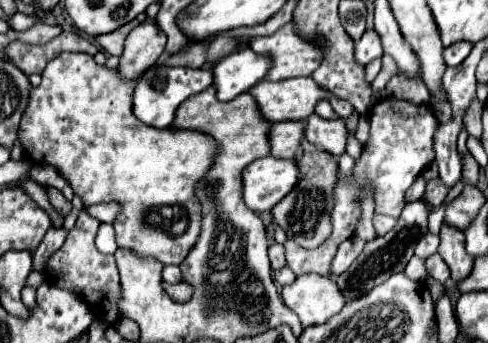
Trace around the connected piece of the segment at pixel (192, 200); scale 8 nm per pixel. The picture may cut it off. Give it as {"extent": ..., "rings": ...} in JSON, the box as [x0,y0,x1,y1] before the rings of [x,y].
{"extent":[18,53,220,265],"rings":[[[60,53],[46,65],[42,83],[30,91],[30,103],[24,111],[18,139],[32,161],[54,165],[86,207],[110,201],[122,205],[122,213],[114,221],[118,247],[132,249],[140,257],[154,257],[164,265],[180,265],[200,237],[202,213],[196,183],[212,169],[212,161],[216,161],[220,149],[216,149],[216,143],[206,133],[176,127],[152,129],[136,121],[132,113],[132,89],[136,89],[136,81],[140,79],[128,81],[120,77],[118,69],[98,65],[88,53]]]}

